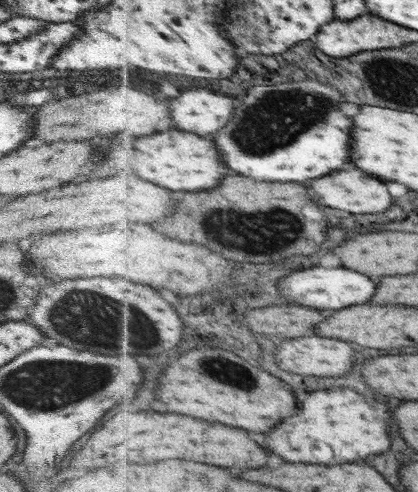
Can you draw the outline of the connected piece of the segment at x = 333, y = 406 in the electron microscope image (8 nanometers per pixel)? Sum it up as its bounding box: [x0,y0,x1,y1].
[267,390,391,464]

